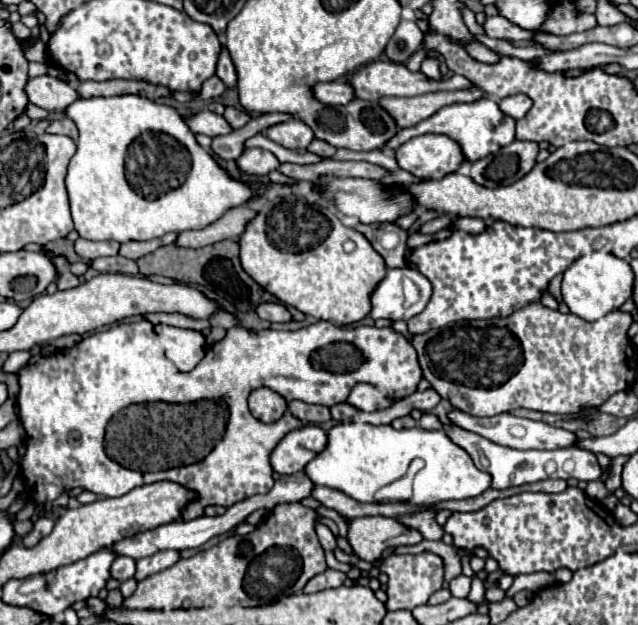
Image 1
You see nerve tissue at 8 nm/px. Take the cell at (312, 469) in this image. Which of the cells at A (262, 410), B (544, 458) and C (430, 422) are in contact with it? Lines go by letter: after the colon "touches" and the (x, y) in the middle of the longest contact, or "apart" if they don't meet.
A: apart
B: touches (469, 457)
C: touches (431, 431)

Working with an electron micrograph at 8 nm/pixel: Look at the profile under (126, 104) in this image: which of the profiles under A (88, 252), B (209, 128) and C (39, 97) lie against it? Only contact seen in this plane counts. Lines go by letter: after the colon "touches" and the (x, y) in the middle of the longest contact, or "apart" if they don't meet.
A: touches (99, 240)
B: touches (189, 126)
C: touches (69, 105)

